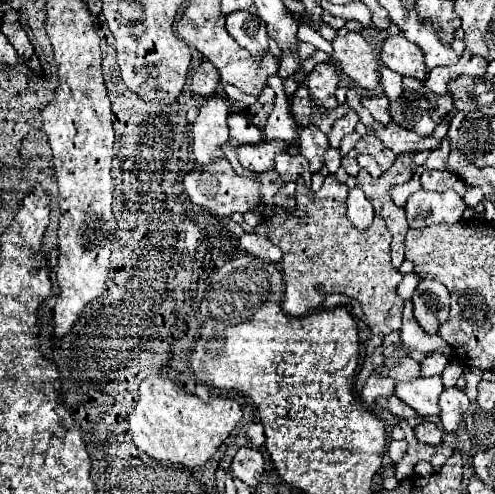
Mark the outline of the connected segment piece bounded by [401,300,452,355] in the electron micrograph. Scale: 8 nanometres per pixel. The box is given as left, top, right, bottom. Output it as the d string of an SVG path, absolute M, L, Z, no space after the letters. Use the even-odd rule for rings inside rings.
M407 300L405 308L403 308L401 344L407 350L417 350L417 352L423 352L423 354L429 354L433 350L441 350L446 355L452 352L452 348L439 334L427 334L427 332L423 332L423 328L417 324L417 320L413 316L413 304L411 304L411 300Z

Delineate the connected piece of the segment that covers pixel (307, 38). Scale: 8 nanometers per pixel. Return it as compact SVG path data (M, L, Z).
M300 19L297 36L299 41L313 44L317 49L324 51L330 57L333 53L331 42L325 40L313 27Z

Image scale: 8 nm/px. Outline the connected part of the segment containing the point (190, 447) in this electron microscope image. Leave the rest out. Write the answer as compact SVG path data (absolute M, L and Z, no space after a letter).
M149 376L143 380L139 396L137 406L128 418L136 447L151 458L189 468L203 466L209 458L213 458L217 448L227 440L243 416L239 402L233 398L209 398L203 402L199 396L187 394L175 382L161 376Z

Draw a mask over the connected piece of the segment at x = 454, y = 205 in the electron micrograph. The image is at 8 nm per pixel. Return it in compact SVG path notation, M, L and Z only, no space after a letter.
M419 190L407 198L405 214L409 228L427 228L439 222L459 222L465 212L463 198L457 192L427 192Z

